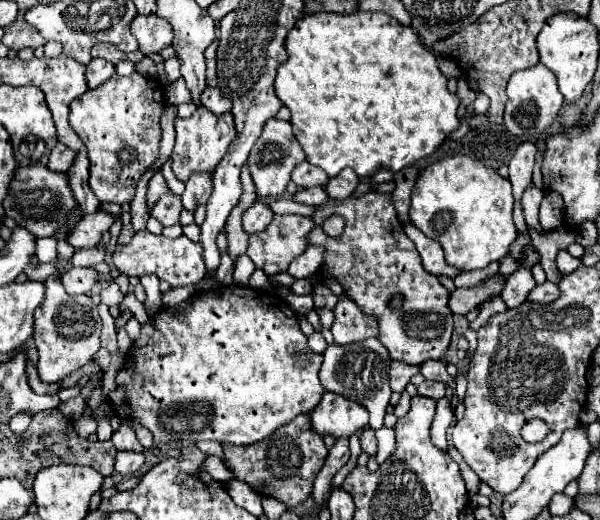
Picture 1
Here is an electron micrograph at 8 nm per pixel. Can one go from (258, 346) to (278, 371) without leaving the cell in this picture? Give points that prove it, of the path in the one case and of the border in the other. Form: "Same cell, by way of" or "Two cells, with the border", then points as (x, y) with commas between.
Same cell, by way of (267, 359)

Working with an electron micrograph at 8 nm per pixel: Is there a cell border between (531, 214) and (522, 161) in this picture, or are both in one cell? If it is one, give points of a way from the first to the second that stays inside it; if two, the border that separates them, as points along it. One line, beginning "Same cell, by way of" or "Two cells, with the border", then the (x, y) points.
Two cells, with the border (521, 200), (524, 190), (528, 188), (530, 184), (533, 184)

